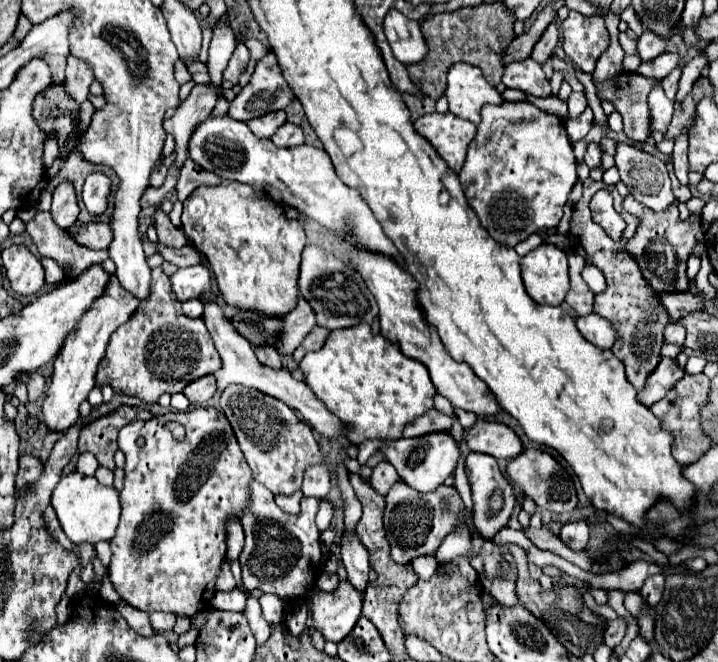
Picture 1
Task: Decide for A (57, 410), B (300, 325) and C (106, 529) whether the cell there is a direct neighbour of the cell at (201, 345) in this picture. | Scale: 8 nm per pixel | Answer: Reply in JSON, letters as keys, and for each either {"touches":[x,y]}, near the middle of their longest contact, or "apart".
{"A":{"touches":[108,344]},"B":"apart","C":"apart"}

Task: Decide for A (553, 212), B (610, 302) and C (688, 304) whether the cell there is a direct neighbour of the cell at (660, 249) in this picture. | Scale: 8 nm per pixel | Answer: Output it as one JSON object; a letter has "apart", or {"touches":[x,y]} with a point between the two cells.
{"A":"apart","B":{"touches":[625,249]},"C":{"touches":[672,291]}}

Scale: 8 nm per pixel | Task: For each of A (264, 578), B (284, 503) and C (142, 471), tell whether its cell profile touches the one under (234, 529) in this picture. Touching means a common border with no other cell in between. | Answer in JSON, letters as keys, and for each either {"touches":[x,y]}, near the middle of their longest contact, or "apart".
{"A":{"touches":[243,538]},"B":"apart","C":{"touches":[226,534]}}

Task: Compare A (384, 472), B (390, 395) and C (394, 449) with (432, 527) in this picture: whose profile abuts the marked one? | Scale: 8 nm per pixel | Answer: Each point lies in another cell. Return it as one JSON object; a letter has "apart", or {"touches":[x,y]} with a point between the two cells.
{"A":{"touches":[392,486]},"B":"apart","C":{"touches":[418,490]}}

